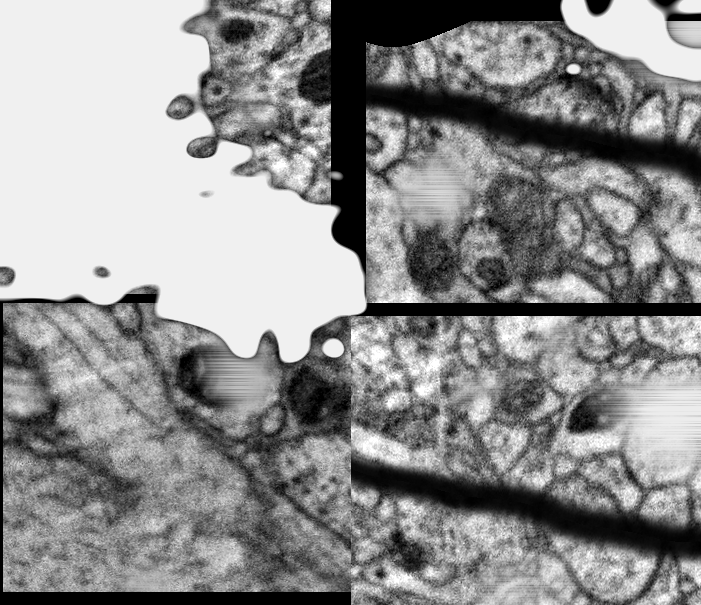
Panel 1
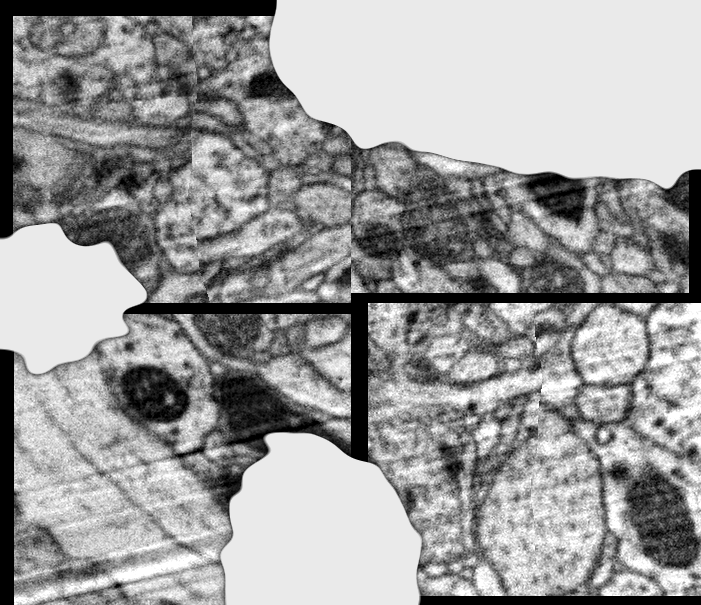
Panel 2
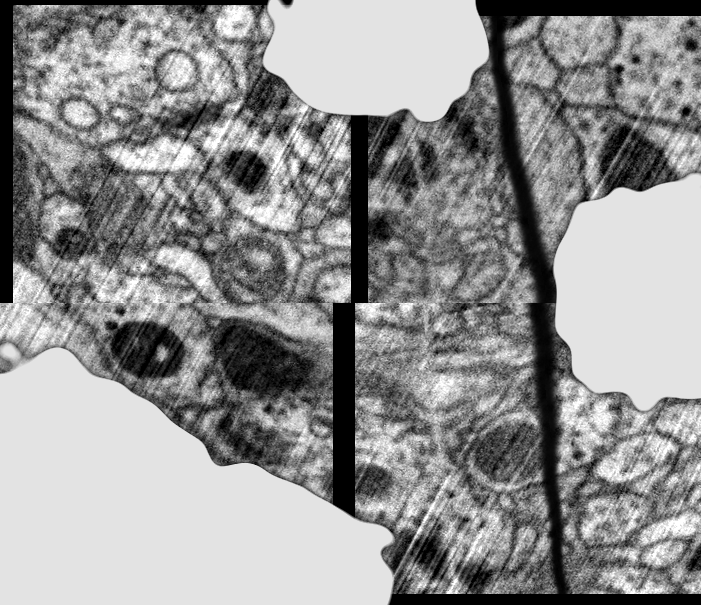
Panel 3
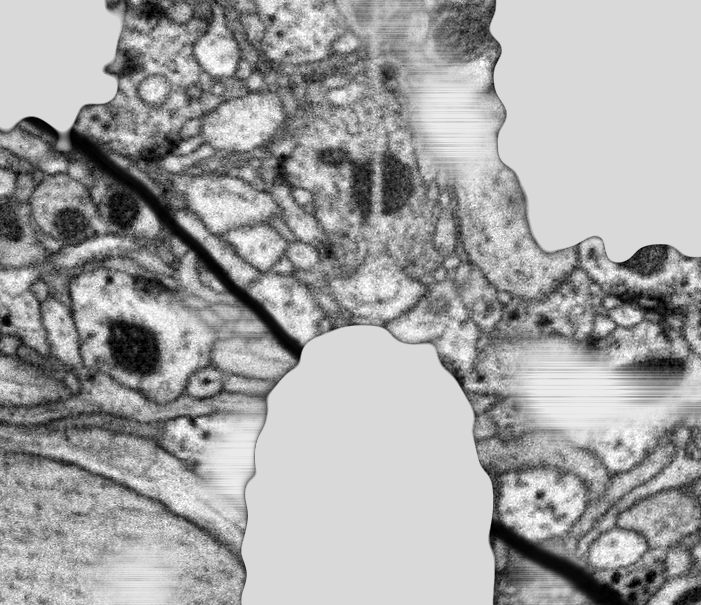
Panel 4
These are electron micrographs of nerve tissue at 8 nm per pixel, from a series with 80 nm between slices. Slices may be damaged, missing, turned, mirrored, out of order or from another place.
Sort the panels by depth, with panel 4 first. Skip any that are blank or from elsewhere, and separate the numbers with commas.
4, 1, 3, 2

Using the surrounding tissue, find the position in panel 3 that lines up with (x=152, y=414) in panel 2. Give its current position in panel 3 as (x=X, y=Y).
(x=150, y=369)

